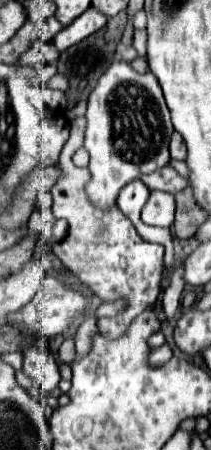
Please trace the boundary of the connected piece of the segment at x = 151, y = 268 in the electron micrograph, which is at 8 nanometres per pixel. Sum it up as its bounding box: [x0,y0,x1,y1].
[53,118,163,339]

